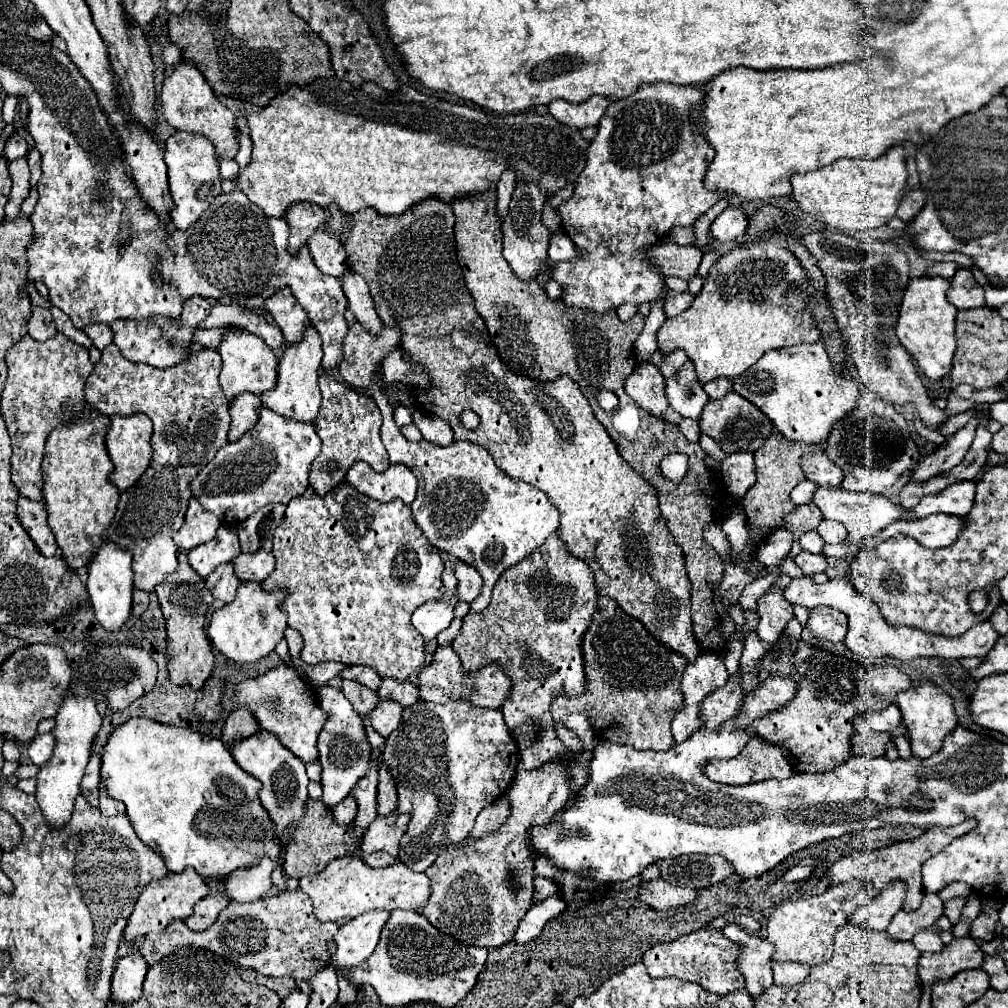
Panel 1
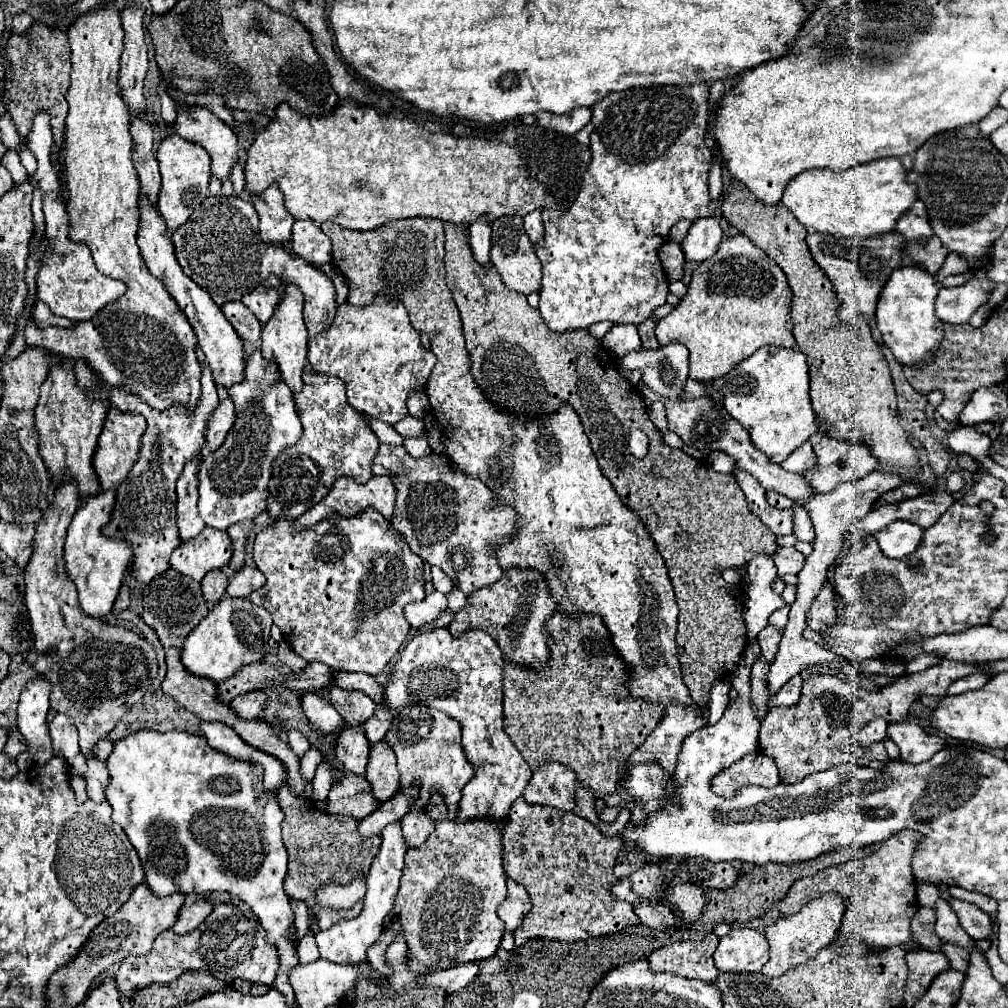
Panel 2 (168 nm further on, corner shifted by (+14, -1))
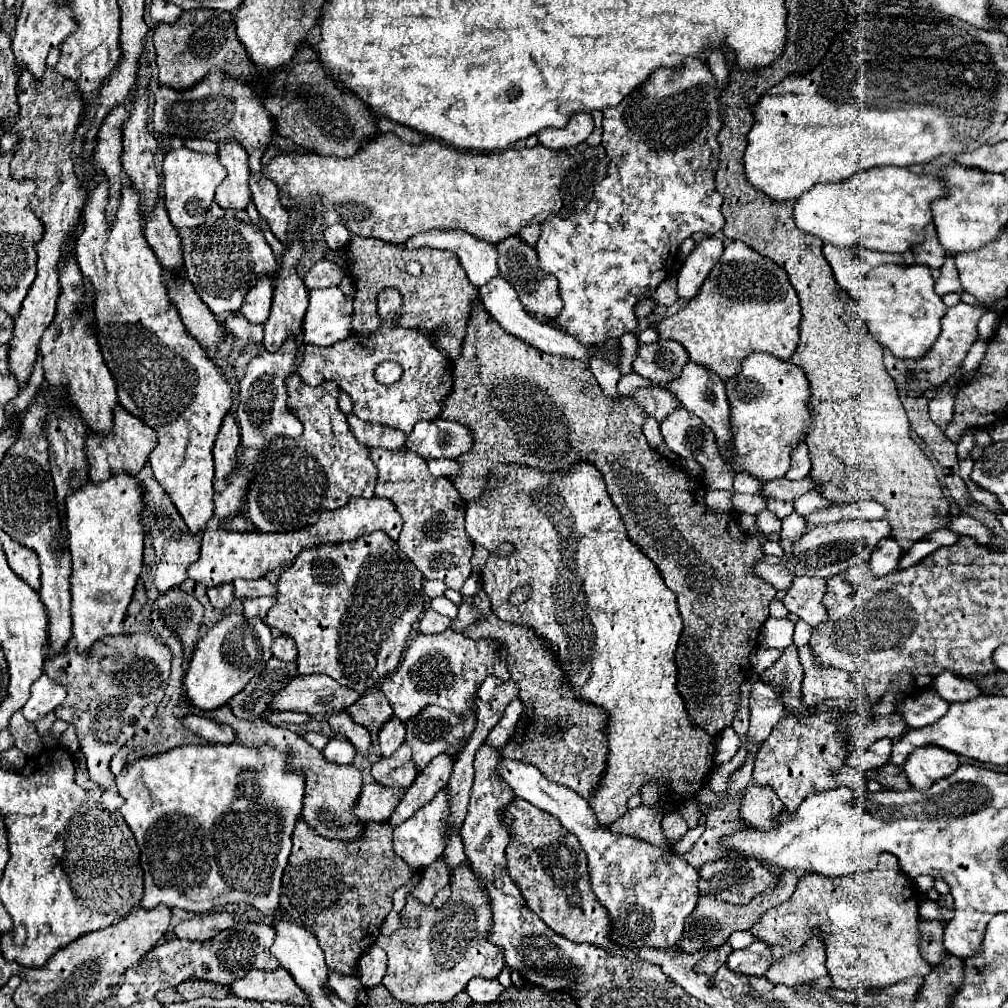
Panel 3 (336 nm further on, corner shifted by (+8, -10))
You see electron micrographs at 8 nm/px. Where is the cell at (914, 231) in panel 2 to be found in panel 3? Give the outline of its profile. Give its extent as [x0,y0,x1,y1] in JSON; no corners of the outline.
[912,223,952,269]

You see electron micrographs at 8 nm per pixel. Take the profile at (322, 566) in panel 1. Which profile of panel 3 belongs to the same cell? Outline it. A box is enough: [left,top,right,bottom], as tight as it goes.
[266,531,424,695]

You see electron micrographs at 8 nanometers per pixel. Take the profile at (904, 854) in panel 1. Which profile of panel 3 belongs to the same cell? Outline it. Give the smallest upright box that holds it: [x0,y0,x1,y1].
[750,853,932,989]

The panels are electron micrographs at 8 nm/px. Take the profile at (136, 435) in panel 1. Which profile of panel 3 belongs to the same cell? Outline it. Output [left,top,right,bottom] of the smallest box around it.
[86,405,158,483]

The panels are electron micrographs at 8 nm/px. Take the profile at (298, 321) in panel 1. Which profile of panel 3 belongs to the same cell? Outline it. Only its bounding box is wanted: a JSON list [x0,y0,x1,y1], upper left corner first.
[240,275,272,323]

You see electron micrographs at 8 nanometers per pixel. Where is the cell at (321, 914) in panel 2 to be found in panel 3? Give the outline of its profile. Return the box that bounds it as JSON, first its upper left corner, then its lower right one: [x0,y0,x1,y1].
[280,819,412,977]

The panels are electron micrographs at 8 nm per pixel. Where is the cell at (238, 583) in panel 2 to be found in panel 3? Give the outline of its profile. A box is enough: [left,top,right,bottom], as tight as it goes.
[244,597,276,619]

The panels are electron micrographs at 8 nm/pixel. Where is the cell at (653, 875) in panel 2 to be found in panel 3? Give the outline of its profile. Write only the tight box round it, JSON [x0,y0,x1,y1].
[498,755,700,955]

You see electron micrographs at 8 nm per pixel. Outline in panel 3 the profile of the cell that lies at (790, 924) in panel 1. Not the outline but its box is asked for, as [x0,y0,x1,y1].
[766,929,828,987]

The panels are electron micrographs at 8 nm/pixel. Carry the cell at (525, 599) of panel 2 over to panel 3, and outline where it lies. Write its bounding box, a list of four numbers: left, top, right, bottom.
[450,603,478,631]

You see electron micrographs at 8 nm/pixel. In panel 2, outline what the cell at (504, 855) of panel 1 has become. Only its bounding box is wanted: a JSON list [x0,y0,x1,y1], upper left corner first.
[368,822,508,974]

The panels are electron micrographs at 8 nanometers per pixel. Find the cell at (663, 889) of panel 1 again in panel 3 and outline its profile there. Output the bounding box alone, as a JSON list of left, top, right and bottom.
[680,871,798,953]

